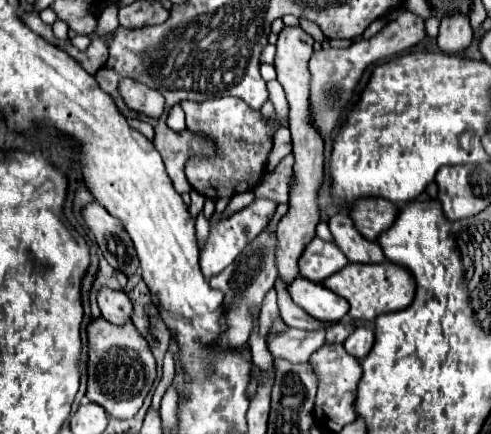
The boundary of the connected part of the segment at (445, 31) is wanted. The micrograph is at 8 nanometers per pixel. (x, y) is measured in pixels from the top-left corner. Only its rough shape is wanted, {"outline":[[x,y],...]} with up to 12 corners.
{"outline":[[444,17],[438,47],[462,55],[472,43],[468,17]]}

